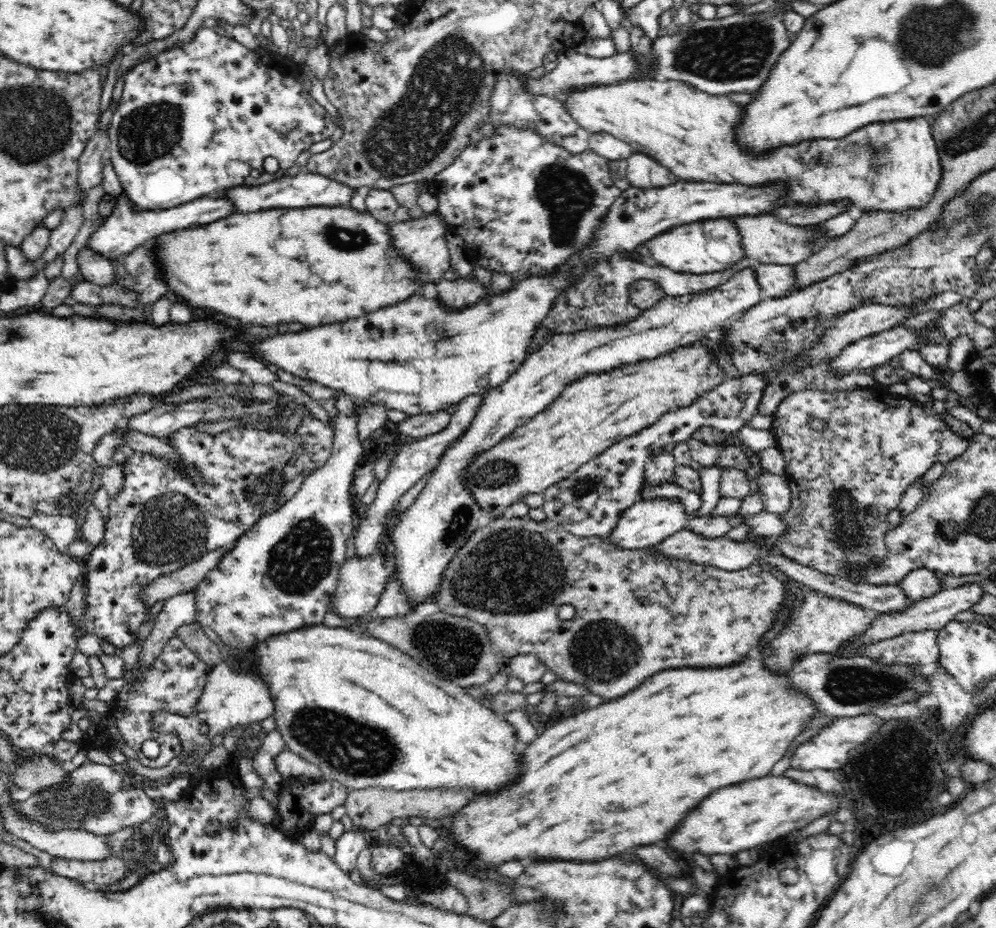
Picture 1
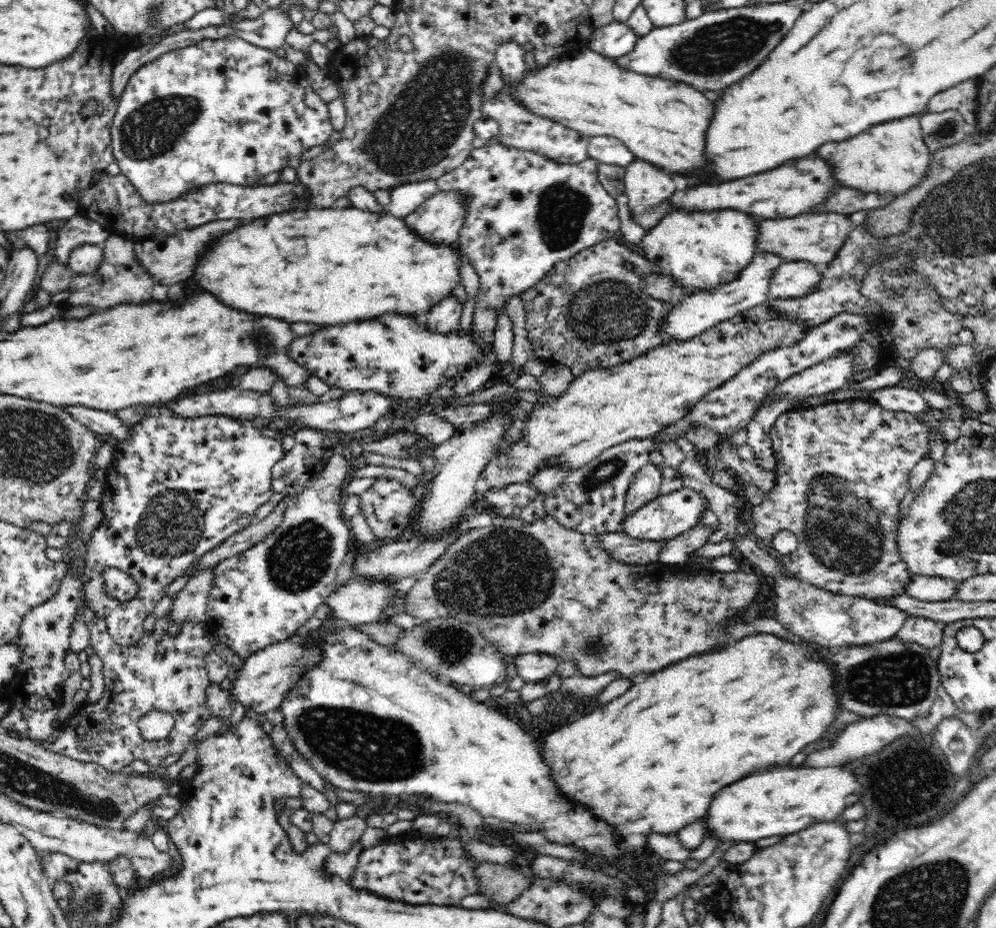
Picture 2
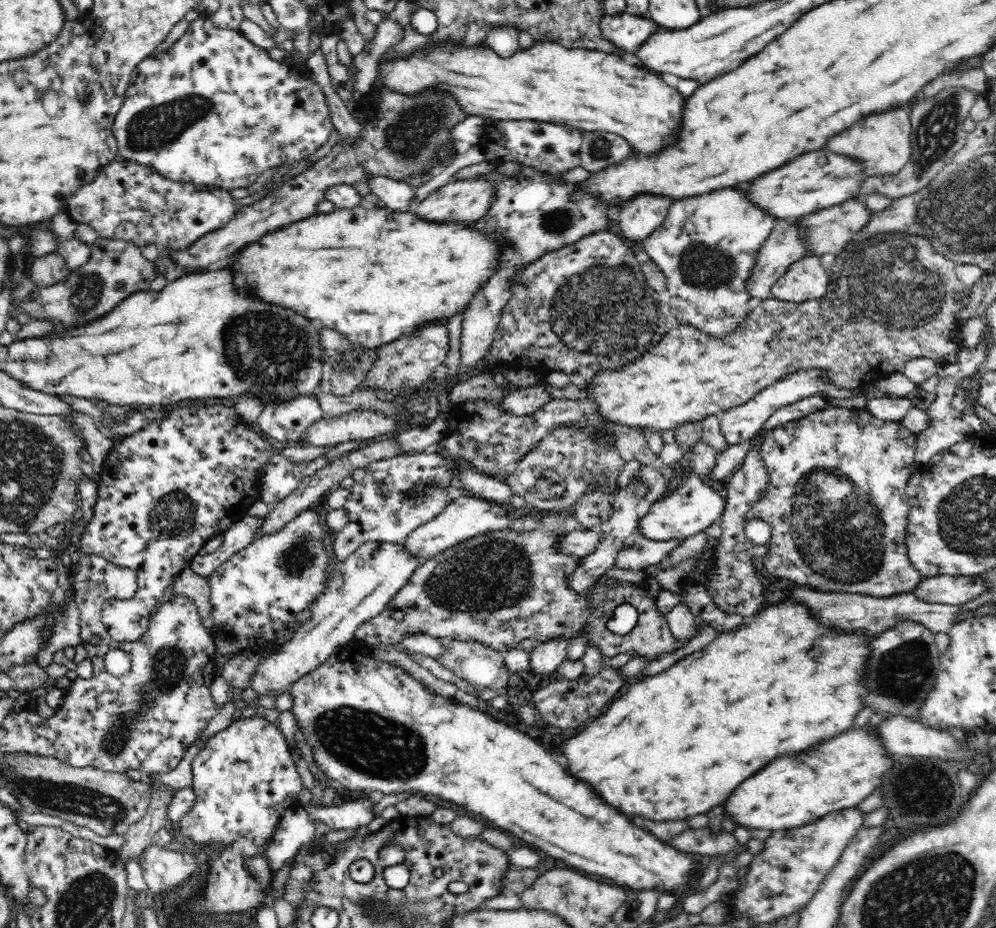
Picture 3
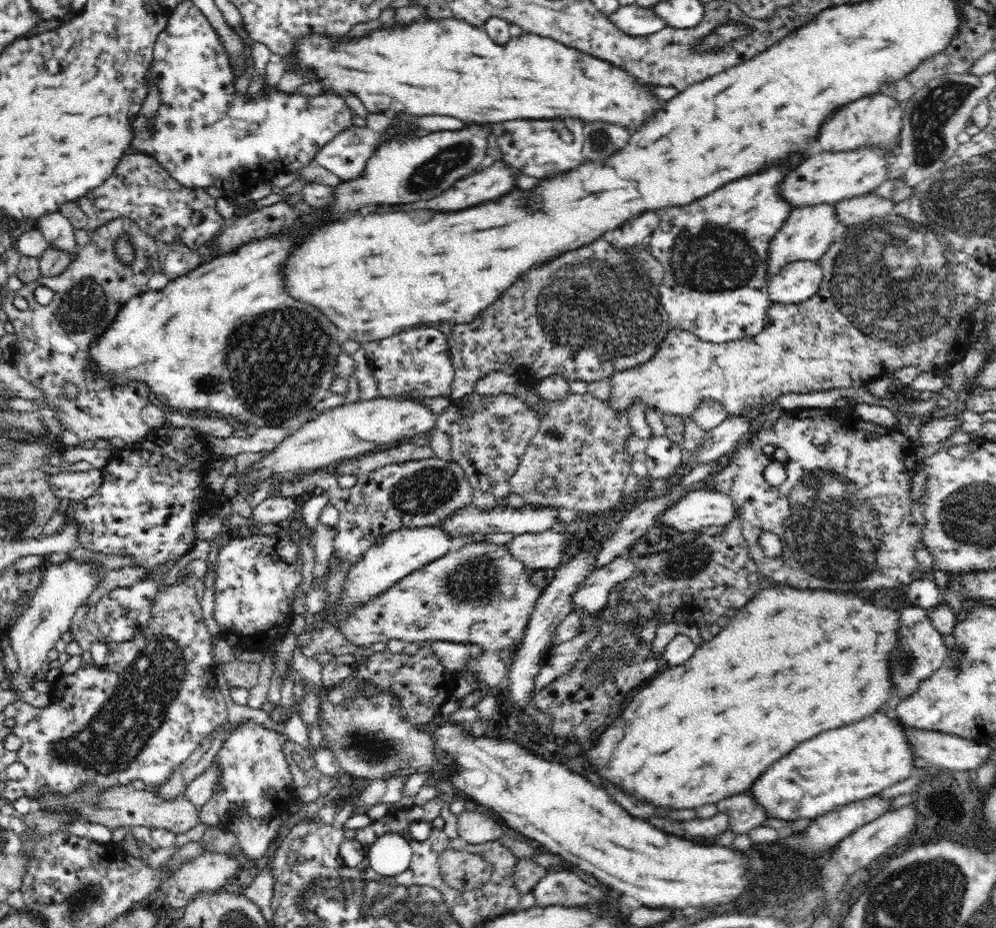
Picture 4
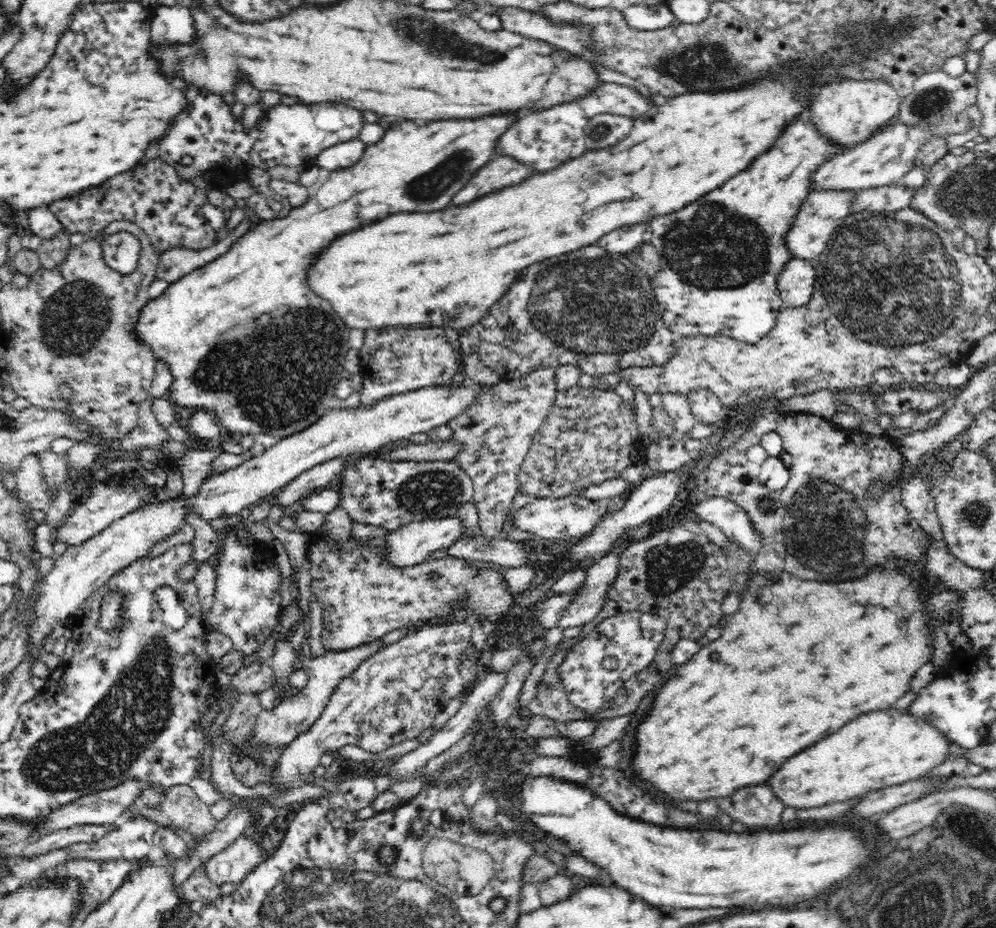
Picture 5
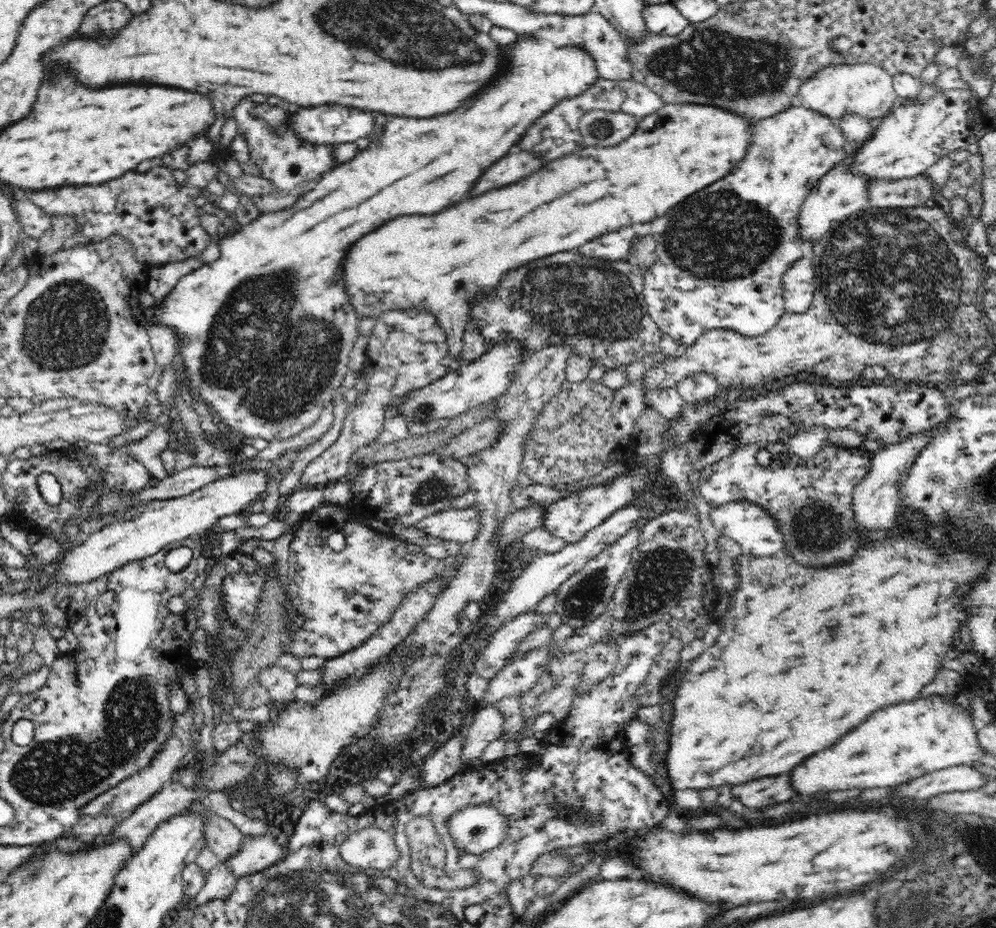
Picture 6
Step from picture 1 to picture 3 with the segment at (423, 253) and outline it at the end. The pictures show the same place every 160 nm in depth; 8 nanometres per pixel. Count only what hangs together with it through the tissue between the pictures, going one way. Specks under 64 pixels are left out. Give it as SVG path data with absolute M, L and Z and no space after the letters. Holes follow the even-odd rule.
M485 178L468 180L451 180L446 185L431 192L422 202L413 207L413 212L430 222L462 222L470 224L480 220L492 206L495 199L495 186Z

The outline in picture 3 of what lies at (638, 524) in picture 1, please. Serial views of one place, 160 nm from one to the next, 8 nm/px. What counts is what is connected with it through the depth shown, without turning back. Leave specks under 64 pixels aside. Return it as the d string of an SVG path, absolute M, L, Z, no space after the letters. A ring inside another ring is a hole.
M691 467L688 475L684 482L677 484L677 487L662 499L651 504L649 512L639 520L638 534L650 540L680 540L694 536L720 522L725 511L726 497L722 497L716 488L700 479Z

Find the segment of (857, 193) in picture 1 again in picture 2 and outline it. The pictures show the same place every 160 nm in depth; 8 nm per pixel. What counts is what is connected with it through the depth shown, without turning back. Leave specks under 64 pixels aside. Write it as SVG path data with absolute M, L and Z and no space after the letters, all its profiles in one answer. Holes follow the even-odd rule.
M588 46L570 54L554 56L548 64L537 64L534 69L526 70L516 82L505 82L497 65L490 64L486 78L480 84L482 102L496 100L506 89L528 113L553 120L589 137L619 138L638 158L652 165L658 164L664 170L690 174L700 172L704 166L704 136L714 114L714 102L689 84L626 70L618 66L614 58L608 58ZM917 115L878 124L850 140L830 142L816 154L834 166L836 180L841 186L891 196L906 192L924 179L930 162L930 151L922 139Z

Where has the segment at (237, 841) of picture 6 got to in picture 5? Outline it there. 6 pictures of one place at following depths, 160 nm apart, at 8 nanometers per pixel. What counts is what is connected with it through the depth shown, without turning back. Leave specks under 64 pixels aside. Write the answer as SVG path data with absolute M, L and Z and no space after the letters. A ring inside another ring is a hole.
M177 785L168 789L168 792L164 791L164 801L160 804L160 810L150 810L139 802L130 808L130 812L132 817L142 815L160 827L181 826L198 839L206 838L205 836L210 834L220 822L212 816L211 806L204 803L204 800L200 799L188 785Z

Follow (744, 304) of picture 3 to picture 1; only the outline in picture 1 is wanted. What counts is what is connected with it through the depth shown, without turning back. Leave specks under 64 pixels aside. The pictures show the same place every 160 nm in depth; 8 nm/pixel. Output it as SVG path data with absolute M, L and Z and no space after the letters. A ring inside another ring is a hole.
M718 218L671 227L669 231L650 238L645 245L649 250L647 256L650 262L688 275L722 272L746 257L737 224L730 224L728 220L718 220Z

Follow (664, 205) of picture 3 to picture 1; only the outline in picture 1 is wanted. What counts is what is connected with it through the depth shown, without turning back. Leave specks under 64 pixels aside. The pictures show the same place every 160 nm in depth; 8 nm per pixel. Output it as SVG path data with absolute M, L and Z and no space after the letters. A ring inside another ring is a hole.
M636 152L627 158L626 178L630 186L640 189L664 188L680 180L652 157Z

